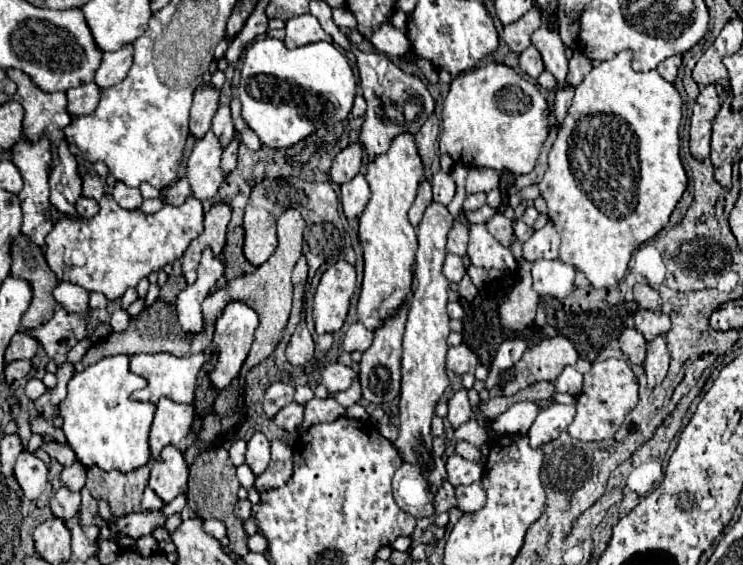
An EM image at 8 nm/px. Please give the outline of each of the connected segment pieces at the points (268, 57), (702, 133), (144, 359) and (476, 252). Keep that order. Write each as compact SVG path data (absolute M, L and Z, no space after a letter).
M264 38L254 40L246 50L238 86L238 98L242 102L242 118L254 132L258 132L262 144L270 148L288 148L292 144L298 144L300 140L316 132L322 124L328 130L334 128L336 124L348 118L354 96L356 96L356 80L352 68L344 58L344 54L330 42L314 42L290 50L284 46L284 42L276 38Z
M708 84L698 94L690 118L690 152L696 160L704 160L710 154L712 120L718 110L720 110L720 98L716 94L714 84Z
M134 354L130 356L130 372L142 376L148 380L148 386L138 392L134 392L130 398L138 402L152 402L156 404L160 396L166 396L178 404L192 404L194 400L194 388L196 388L196 376L204 362L210 360L210 354L194 354L194 356L172 356L172 354Z
M484 224L470 226L468 256L474 266L484 268L484 270L496 268L496 270L508 272L508 270L516 268L510 248L502 248L502 244L498 244L498 240L494 240L494 236L486 230Z

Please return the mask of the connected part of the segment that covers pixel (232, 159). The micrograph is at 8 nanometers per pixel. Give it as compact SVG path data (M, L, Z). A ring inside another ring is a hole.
M232 140L230 146L222 154L222 172L230 174L236 168L236 154L238 154L238 140Z

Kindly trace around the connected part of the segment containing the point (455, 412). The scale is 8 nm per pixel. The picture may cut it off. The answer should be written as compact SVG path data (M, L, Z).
M462 388L448 400L448 416L446 418L448 418L450 426L456 430L464 422L468 422L470 416L472 416L472 408L468 402L468 392Z

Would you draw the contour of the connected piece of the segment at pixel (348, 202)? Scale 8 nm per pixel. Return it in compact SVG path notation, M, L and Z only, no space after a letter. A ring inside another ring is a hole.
M362 174L354 176L350 182L342 184L340 186L342 192L340 192L340 198L342 198L342 210L344 210L344 216L350 220L350 218L358 218L368 200L370 200L370 188L368 188L368 182L364 180Z

